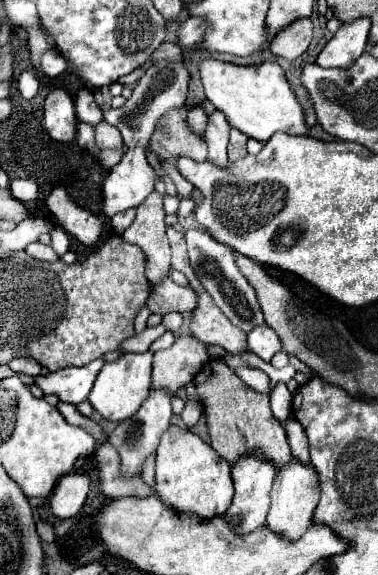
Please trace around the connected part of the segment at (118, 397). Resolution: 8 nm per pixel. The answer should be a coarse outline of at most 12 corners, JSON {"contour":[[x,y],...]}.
{"contour":[[152,352],[104,364],[88,400],[104,420],[148,398]]}

